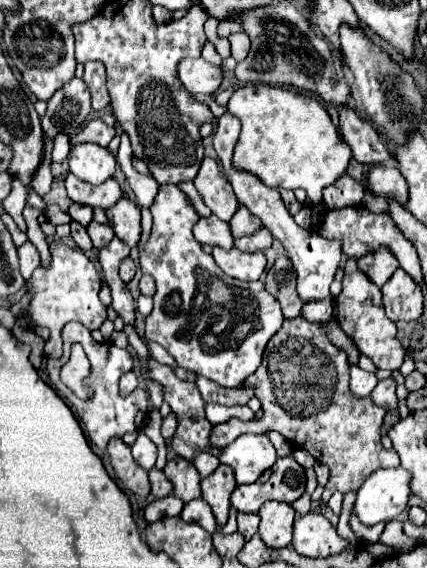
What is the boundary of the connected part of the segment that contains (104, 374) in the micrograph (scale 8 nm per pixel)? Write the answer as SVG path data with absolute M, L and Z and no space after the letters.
M70 322L64 326L62 330L62 338L64 338L64 356L70 356L70 346L74 342L82 342L84 350L86 350L86 356L92 364L92 374L90 374L90 386L94 390L94 396L90 400L80 400L78 396L74 396L74 392L62 384L60 380L60 368L62 368L62 358L58 360L50 360L48 362L48 372L50 372L50 380L56 388L56 392L60 394L60 398L64 398L64 402L72 408L72 412L76 414L78 420L82 420L86 432L88 432L88 438L92 444L96 444L100 450L106 448L106 444L112 440L112 438L122 438L126 432L134 432L134 430L140 430L144 426L144 420L146 420L146 414L148 414L148 392L146 390L136 390L134 394L122 398L120 392L118 392L118 380L124 372L132 370L134 366L134 360L130 356L128 350L122 350L122 348L116 348L114 344L110 342L94 342L94 338L90 336L90 330L84 328L82 324L78 322Z

